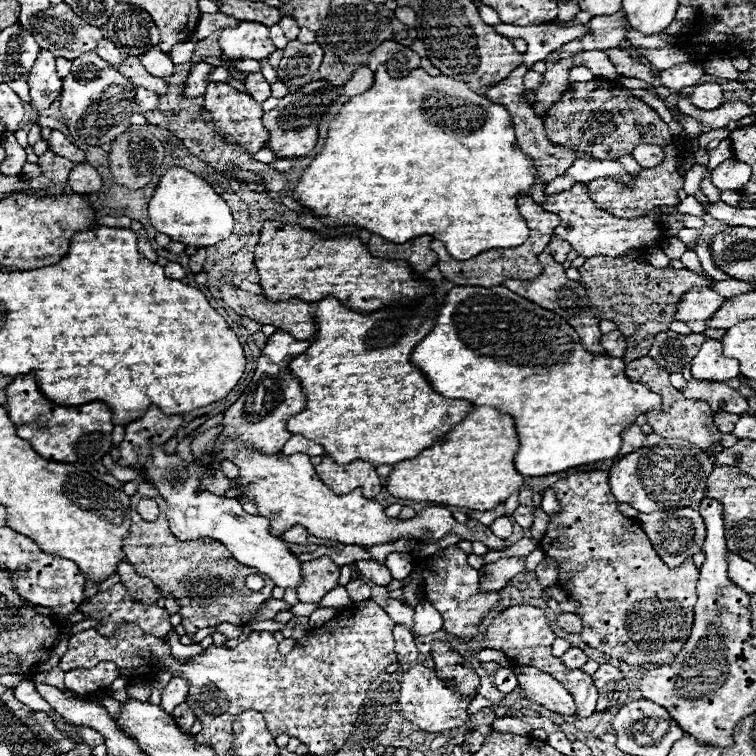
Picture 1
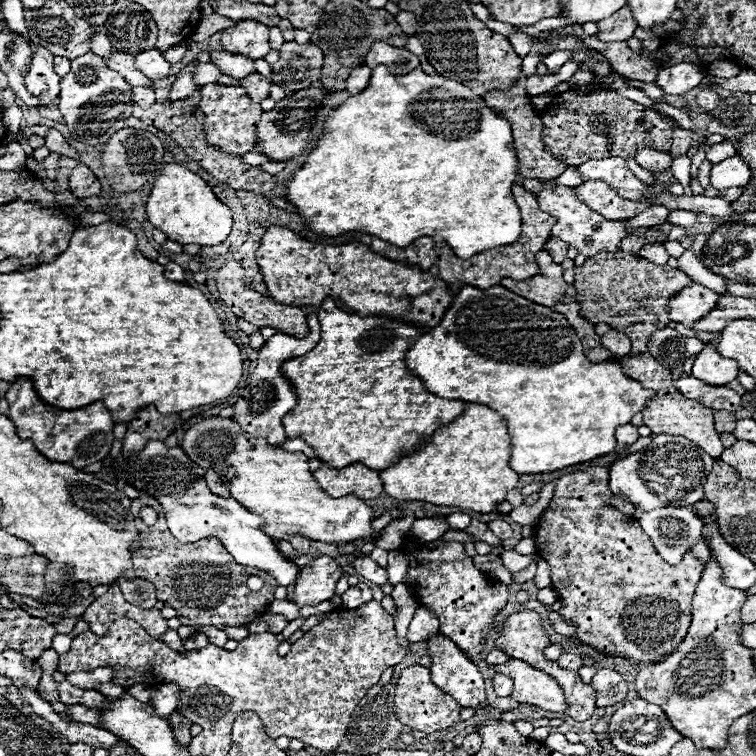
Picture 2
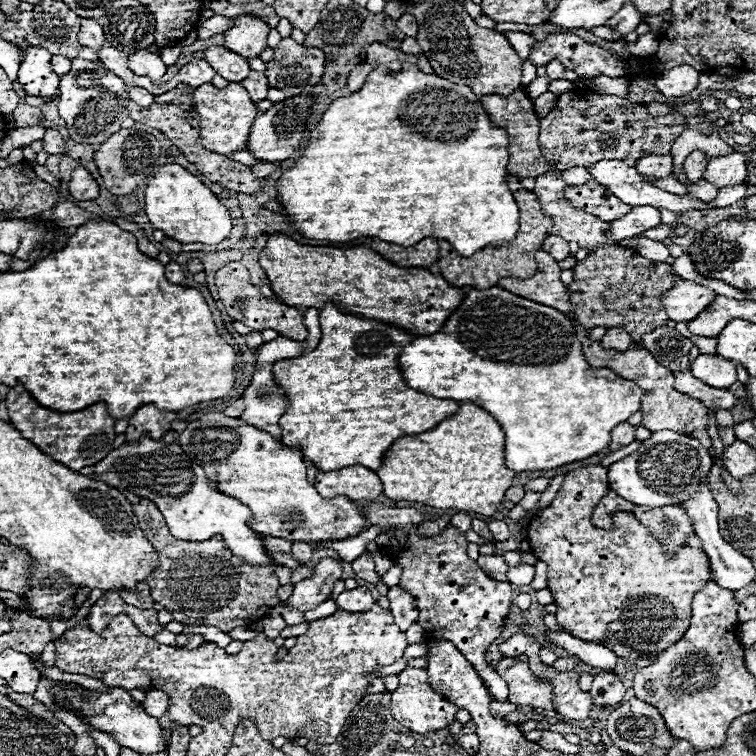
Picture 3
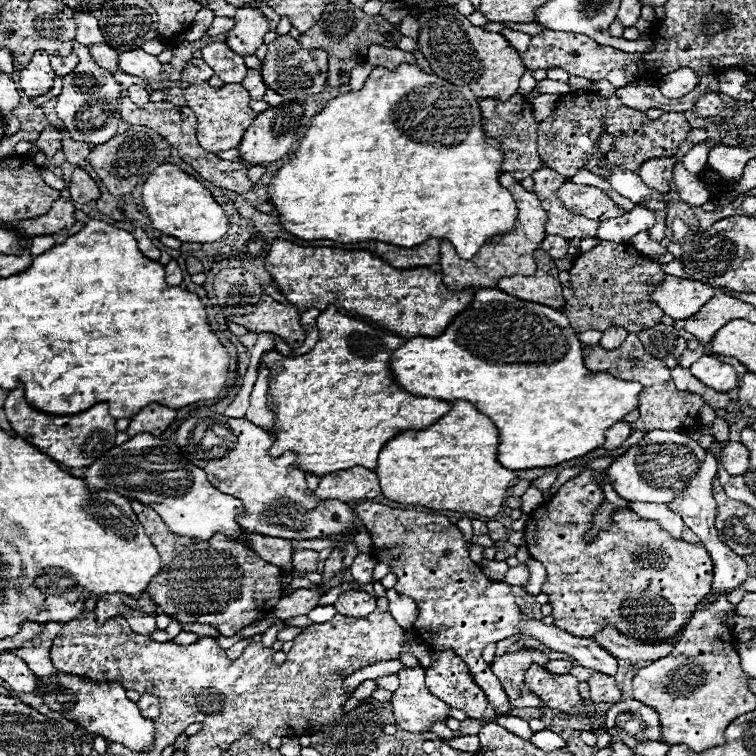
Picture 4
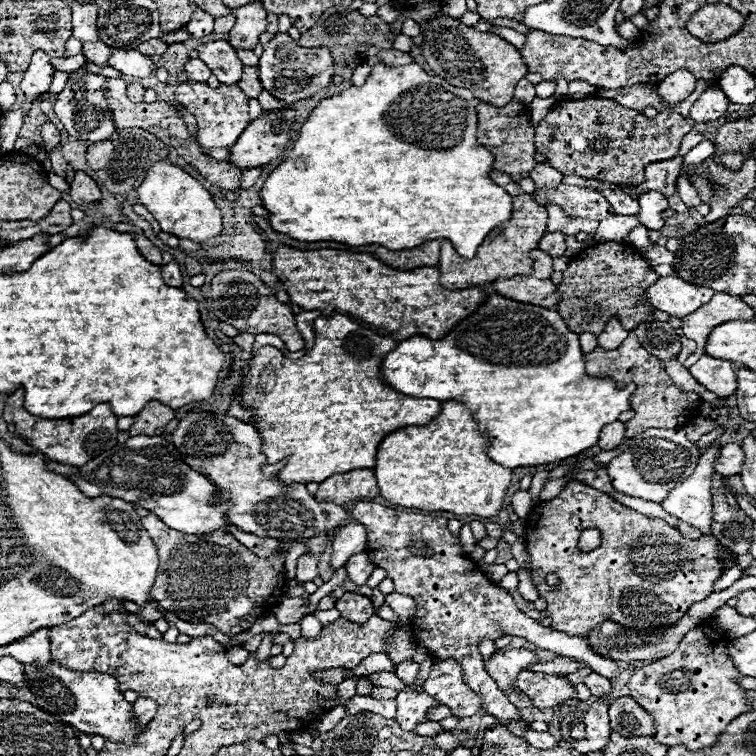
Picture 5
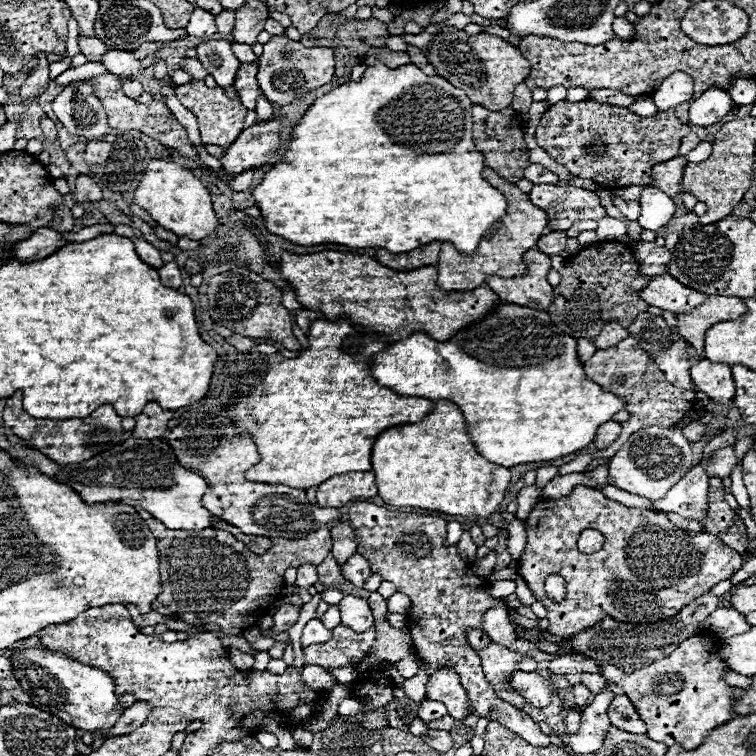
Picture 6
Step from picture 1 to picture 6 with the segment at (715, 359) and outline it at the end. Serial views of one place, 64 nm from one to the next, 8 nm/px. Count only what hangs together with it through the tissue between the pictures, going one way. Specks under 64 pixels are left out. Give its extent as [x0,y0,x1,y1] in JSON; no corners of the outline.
[690,360,734,402]

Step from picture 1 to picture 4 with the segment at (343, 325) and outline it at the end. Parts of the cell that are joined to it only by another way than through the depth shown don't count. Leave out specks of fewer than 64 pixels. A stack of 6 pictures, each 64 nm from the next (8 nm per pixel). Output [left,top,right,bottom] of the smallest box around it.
[264,306,452,478]

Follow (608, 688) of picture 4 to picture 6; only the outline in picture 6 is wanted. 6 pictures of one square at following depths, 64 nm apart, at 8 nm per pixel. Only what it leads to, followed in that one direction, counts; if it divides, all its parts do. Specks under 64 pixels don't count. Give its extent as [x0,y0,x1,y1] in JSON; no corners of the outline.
[582,674,608,694]

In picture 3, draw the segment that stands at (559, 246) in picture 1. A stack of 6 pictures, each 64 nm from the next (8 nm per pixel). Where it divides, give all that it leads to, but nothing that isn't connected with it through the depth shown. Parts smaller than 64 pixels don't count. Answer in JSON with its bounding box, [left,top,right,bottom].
[542,234,568,262]

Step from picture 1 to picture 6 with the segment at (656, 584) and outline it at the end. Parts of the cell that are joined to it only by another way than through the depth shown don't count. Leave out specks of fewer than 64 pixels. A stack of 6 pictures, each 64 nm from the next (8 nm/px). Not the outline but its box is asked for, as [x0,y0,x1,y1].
[518,484,742,636]

